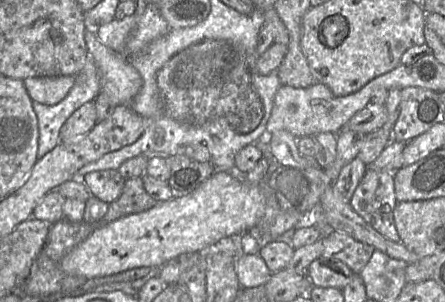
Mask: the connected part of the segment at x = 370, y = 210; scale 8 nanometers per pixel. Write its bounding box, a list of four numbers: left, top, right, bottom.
[350,167,400,243]

